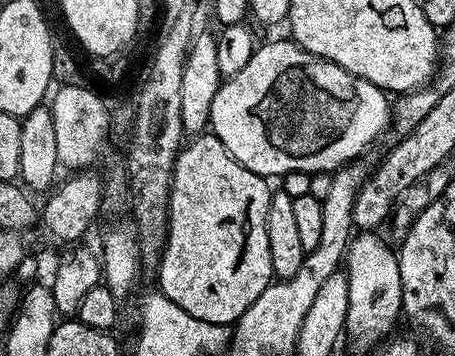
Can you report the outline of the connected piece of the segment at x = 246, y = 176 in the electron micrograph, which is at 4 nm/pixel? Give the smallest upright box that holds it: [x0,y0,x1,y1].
[155,132,274,327]

